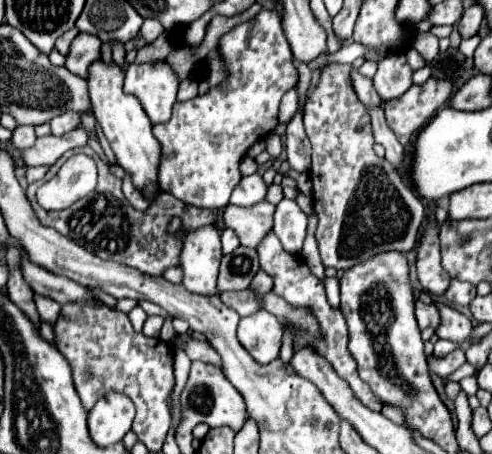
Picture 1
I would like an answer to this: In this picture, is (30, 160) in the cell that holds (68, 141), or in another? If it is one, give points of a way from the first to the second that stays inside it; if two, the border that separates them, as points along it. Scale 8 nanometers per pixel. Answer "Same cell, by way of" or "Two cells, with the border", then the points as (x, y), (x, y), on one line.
Same cell, by way of (49, 151)

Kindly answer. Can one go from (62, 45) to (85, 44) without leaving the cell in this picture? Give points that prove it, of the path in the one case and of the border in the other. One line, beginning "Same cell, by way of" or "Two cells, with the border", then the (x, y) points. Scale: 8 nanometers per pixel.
Two cells, with the border (66, 56), (69, 54), (73, 39), (75, 39), (75, 37), (77, 37), (77, 35), (80, 32)

